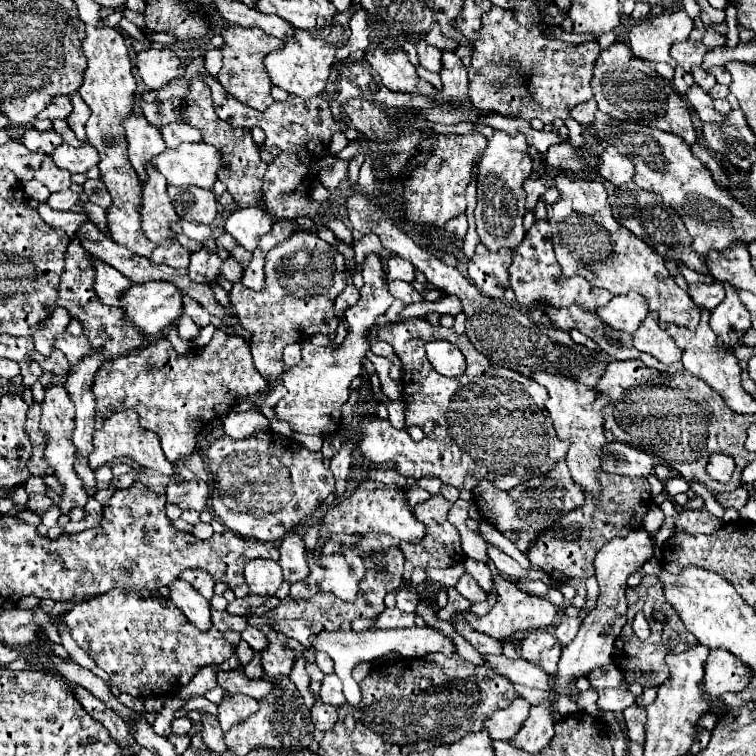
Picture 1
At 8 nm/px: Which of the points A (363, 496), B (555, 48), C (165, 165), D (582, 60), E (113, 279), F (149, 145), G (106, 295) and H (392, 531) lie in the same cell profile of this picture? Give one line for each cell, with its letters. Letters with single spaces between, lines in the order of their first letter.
A H
B D
C
E G
F

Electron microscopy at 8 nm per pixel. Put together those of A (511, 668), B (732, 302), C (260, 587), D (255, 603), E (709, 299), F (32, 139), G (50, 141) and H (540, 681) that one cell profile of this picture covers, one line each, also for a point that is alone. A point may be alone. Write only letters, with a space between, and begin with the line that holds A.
A H
B
C
D
E
F G

